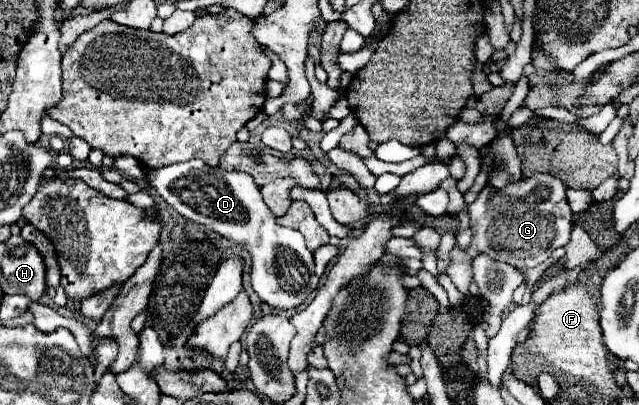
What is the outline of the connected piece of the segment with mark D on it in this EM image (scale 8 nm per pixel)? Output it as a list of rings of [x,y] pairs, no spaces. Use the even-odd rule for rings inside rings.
[[[201,160],[165,166],[165,168],[159,168],[159,170],[151,172],[151,174],[145,172],[145,176],[153,184],[157,194],[171,208],[175,208],[185,220],[205,224],[213,232],[217,232],[219,236],[225,236],[227,240],[235,242],[237,246],[245,246],[245,250],[251,256],[251,286],[263,302],[267,302],[273,308],[279,308],[279,310],[291,310],[291,308],[301,306],[313,294],[313,290],[319,284],[319,278],[317,278],[315,268],[313,268],[313,254],[307,250],[301,232],[295,232],[295,230],[289,230],[289,228],[277,224],[277,216],[265,204],[261,188],[255,184],[253,176],[249,176],[241,170],[227,172],[219,166],[211,168]]]

